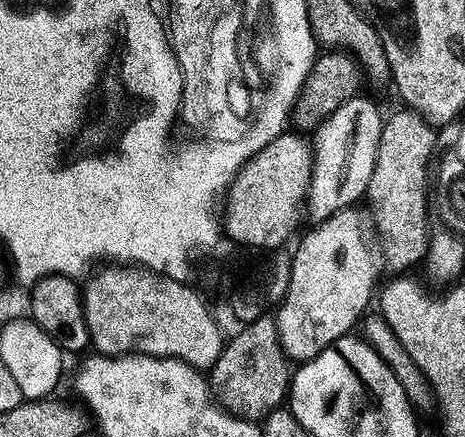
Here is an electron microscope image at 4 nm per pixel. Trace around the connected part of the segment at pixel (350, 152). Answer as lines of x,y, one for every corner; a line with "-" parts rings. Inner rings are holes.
358,94
316,128
312,136
312,181
306,201
306,212
311,221
317,223
328,219
334,212
353,206
365,197
377,159
383,119
383,112
372,101
364,94

